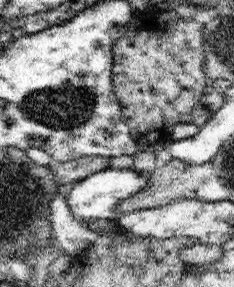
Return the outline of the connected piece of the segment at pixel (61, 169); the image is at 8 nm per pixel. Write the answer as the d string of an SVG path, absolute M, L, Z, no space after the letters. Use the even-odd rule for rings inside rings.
M82 156L71 161L54 162L49 166L53 178L61 184L75 183L97 171L109 168L109 158L103 156Z

